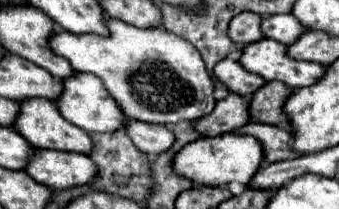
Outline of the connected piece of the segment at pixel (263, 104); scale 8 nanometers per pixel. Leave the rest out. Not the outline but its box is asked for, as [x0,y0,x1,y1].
[249,80,289,126]

